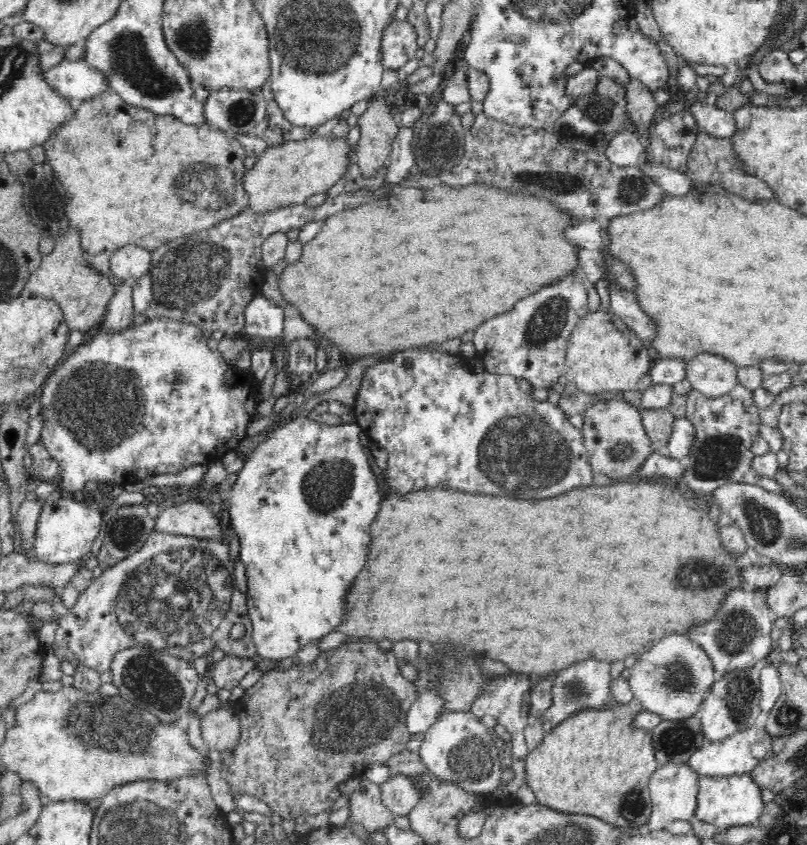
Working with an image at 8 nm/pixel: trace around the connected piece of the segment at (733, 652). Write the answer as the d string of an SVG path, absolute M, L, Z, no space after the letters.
M738 588L728 594L726 602L710 623L692 628L688 636L708 654L715 669L714 678L720 680L729 673L754 667L759 661L774 659L775 644L770 636L773 624L766 591Z

